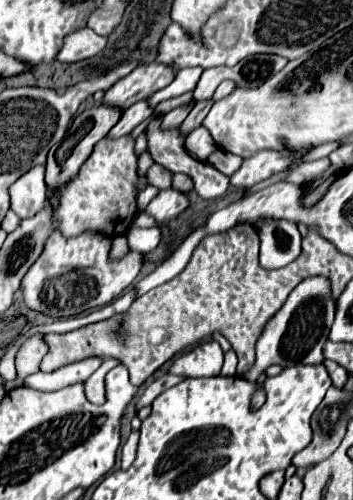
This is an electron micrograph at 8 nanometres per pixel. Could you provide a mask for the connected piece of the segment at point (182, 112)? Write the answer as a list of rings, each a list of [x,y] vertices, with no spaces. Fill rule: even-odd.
[[[192,102],[182,104],[182,106],[174,108],[174,110],[170,110],[168,114],[162,116],[162,128],[178,128],[184,122],[184,118],[188,116],[190,110],[192,110]]]

